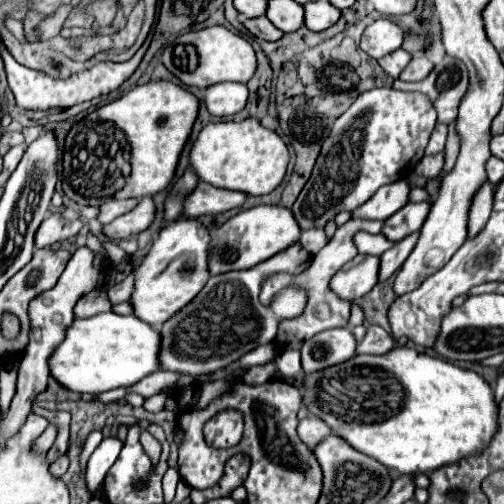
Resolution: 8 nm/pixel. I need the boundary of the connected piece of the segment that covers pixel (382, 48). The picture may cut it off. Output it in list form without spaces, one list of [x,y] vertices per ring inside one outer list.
[[[379,18],[365,28],[359,48],[377,60],[401,48],[401,44],[403,44],[403,30],[389,18]]]

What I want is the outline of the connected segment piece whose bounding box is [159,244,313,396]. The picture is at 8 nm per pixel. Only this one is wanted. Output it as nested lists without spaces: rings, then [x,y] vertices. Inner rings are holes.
[[[299,244],[287,248],[285,252],[271,256],[269,260],[257,264],[257,268],[249,268],[245,272],[225,272],[219,276],[211,276],[209,282],[205,284],[205,288],[185,306],[181,308],[169,322],[165,322],[159,332],[161,332],[161,370],[167,372],[177,372],[179,380],[173,388],[165,388],[163,392],[175,396],[175,392],[179,392],[185,386],[197,384],[199,376],[209,376],[217,370],[223,370],[225,366],[237,362],[243,354],[255,350],[257,346],[269,344],[275,340],[277,336],[277,328],[279,328],[279,320],[289,320],[289,318],[297,318],[301,316],[301,312],[305,310],[305,304],[267,304],[263,306],[259,302],[259,290],[261,290],[261,282],[275,272],[287,272],[287,274],[301,274],[309,264],[311,264],[311,254],[307,250],[303,250]]]

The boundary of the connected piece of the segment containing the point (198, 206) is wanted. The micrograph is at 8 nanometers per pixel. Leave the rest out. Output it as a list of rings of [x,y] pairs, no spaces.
[[[199,182],[197,188],[183,200],[183,216],[199,218],[205,214],[219,214],[231,208],[237,208],[245,202],[243,192],[233,192],[225,188],[213,188],[205,182]]]

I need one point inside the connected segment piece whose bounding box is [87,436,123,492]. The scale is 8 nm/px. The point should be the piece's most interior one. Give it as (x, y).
(105, 454)

